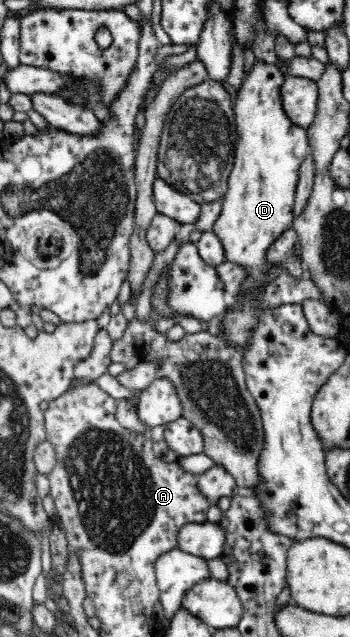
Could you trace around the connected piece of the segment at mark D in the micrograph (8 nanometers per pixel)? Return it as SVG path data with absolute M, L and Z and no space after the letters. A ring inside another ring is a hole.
M257 62L253 70L244 75L241 87L236 92L237 100L234 108L234 118L237 130L237 147L234 164L228 177L228 187L221 200L221 214L215 221L212 232L221 241L225 249L225 260L246 271L246 279L239 289L237 305L227 306L220 320L222 339L240 349L242 357L251 345L251 339L261 314L267 309L263 304L263 296L271 281L271 262L268 260L269 247L285 235L285 231L293 229L295 219L295 203L297 182L300 178L300 165L309 150L307 130L293 124L285 110L281 107L280 89L285 81L283 72L275 64Z

